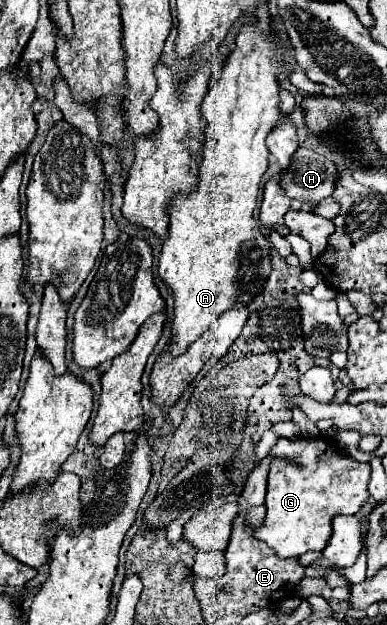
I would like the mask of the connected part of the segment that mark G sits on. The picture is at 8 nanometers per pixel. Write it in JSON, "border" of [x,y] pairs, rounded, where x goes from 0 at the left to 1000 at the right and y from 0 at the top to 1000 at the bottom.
{"border":[[[817,696],[817,699],[760,699],[760,702],[739,702],[739,699],[724,699],[718,709],[698,718],[698,731],[703,731],[703,744],[698,744],[698,757],[693,757],[693,792],[687,792],[687,811],[693,811],[693,824],[687,824],[687,840],[682,843],[661,843],[656,846],[656,859],[667,859],[672,866],[693,869],[693,875],[703,875],[713,882],[718,891],[770,891],[791,882],[832,882],[842,872],[848,872],[848,862],[853,862],[853,853],[858,853],[858,830],[884,821],[884,824],[920,824],[930,818],[930,811],[951,802],[951,770],[956,770],[956,741],[930,741],[899,728],[889,728],[879,722],[879,715],[868,712],[868,706],[832,706],[837,696]]]}

